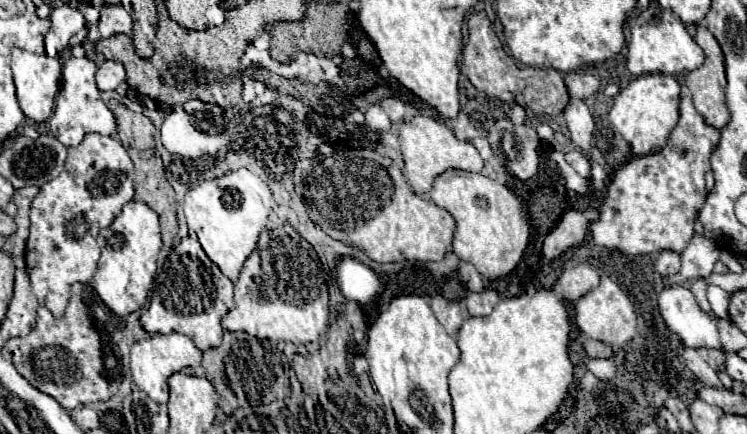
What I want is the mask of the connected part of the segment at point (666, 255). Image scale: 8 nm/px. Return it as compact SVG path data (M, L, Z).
M669 250L659 254L659 258L655 262L655 272L657 274L661 274L661 276L673 276L679 270L681 270L681 258L679 258L679 254L669 252Z

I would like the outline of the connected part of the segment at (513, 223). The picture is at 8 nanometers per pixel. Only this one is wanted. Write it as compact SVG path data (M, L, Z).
M458 114L454 121L453 132L461 141L475 146L484 160L481 174L465 172L465 170L447 170L435 178L431 200L451 212L457 222L455 238L453 238L453 252L471 262L485 278L495 280L507 276L521 260L527 242L529 242L529 224L523 220L523 204L517 195L505 184L507 171L503 162L495 156L489 140L478 141L481 132L471 121L469 115Z

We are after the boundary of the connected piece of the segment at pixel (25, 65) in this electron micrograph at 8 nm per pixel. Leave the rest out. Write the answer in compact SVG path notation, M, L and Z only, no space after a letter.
M21 48L11 50L11 70L17 86L17 100L23 114L33 122L45 122L53 114L53 100L61 82L61 64L45 54L33 54Z

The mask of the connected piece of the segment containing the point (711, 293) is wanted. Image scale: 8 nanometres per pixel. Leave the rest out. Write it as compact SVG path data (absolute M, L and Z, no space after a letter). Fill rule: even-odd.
M709 284L709 286L707 286L709 304L711 304L713 312L715 312L719 318L729 318L729 312L727 312L729 296L731 296L731 294L727 294L725 290L721 290L717 284Z

